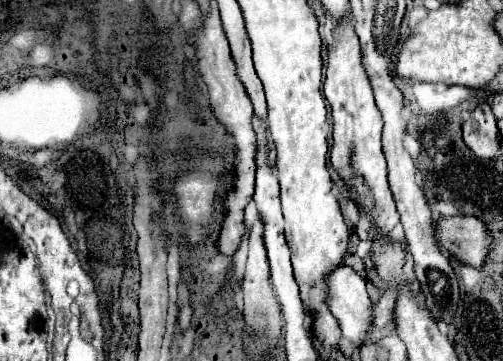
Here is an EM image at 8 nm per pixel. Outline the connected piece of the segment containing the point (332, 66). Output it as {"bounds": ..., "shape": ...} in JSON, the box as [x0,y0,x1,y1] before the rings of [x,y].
{"bounds":[324,20,400,242],"shape":[[[346,20],[334,28],[334,46],[328,52],[324,96],[330,102],[334,120],[334,132],[332,132],[334,142],[330,150],[330,162],[344,182],[350,180],[350,176],[354,174],[360,174],[366,186],[370,188],[372,208],[356,206],[360,214],[356,232],[360,240],[374,242],[378,238],[378,232],[382,232],[382,236],[392,232],[392,228],[400,222],[400,214],[396,210],[386,178],[386,160],[382,154],[382,114],[374,104],[368,76],[360,64],[358,36],[354,36],[352,20]]]}

